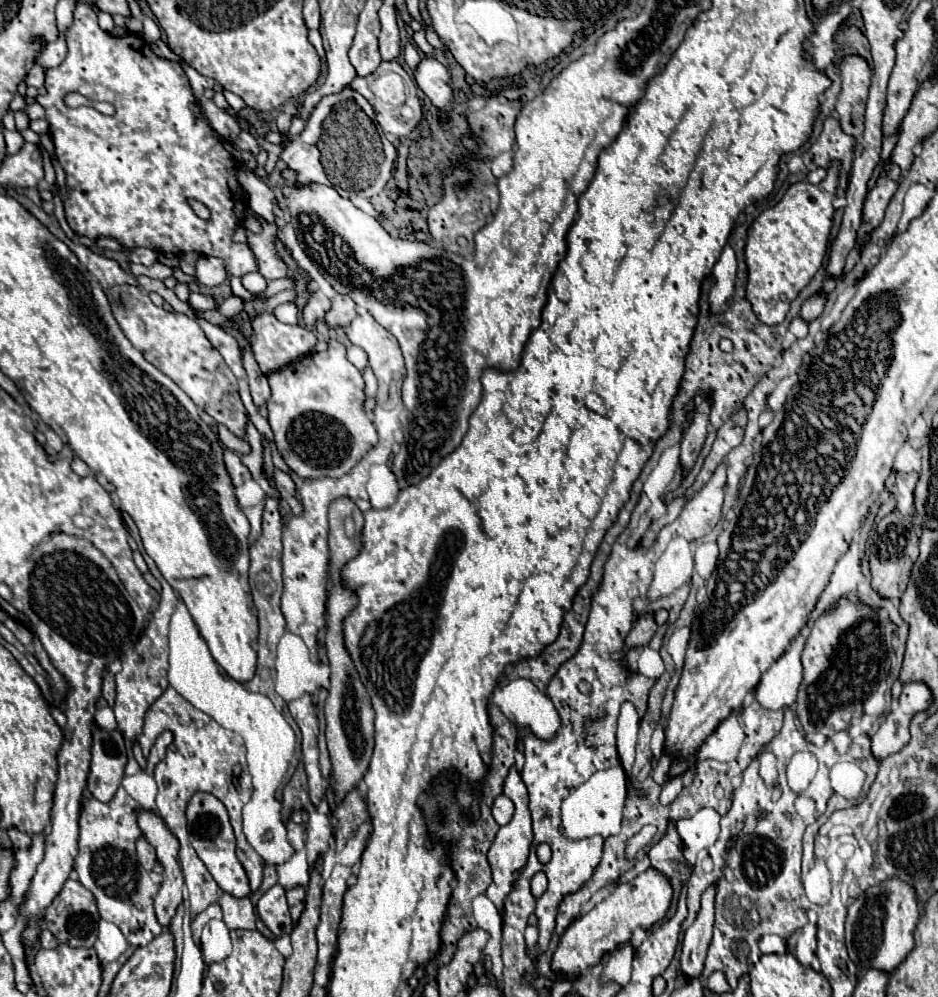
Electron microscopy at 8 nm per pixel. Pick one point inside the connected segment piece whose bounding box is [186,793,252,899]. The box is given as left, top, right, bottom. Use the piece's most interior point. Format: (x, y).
(211, 835)

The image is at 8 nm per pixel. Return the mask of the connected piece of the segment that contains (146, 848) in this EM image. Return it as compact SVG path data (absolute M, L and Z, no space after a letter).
M138 839L136 841L136 851L138 851L138 861L146 871L152 871L156 865L156 851L152 849L152 845L146 839Z

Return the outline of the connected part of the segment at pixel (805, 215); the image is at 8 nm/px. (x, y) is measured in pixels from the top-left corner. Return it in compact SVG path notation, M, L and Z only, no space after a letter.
M838 163L828 169L828 177L818 185L812 185L808 181L794 183L774 207L764 209L752 221L744 247L744 261L748 269L746 297L760 323L782 323L790 309L790 303L810 283L810 279L822 265L834 221L832 199L836 195L836 183Z

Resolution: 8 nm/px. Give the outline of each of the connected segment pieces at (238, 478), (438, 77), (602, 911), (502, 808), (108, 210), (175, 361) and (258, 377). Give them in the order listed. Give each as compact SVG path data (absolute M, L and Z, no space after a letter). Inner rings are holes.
M224 451L224 463L226 463L226 469L228 469L228 475L232 477L232 485L234 487L238 487L238 485L242 485L246 479L250 479L250 473L248 473L248 469L242 465L242 461L240 461L240 457L236 455L236 453L232 453L232 451Z
M422 57L422 61L412 69L414 79L418 87L432 99L432 103L442 109L442 119L446 115L446 107L452 99L452 89L450 89L450 75L448 69L438 63L434 57Z
M648 869L634 877L628 883L614 885L606 899L602 899L592 911L578 917L562 935L560 945L552 957L552 969L564 973L566 977L578 975L588 967L594 967L602 961L602 955L616 949L620 943L630 941L636 927L650 929L656 921L664 919L672 899L672 887L666 877L656 869Z
M500 795L500 797L494 801L494 805L492 805L492 815L494 815L496 823L498 823L498 825L506 825L506 823L512 819L512 809L514 809L512 801L508 801L508 797Z
M78 3L76 9L74 9L74 23L68 27L66 31L66 45L68 45L68 55L64 59L64 63L61 63L56 69L48 69L46 71L46 89L48 89L48 95L46 97L36 97L36 103L40 103L44 109L46 109L46 121L50 125L50 135L52 135L52 141L54 141L54 147L56 147L56 157L60 159L60 165L66 173L66 187L68 187L68 199L64 201L64 211L66 211L66 219L68 219L68 225L78 233L78 235L86 235L90 239L100 239L100 237L110 237L110 239L116 239L120 245L128 247L128 249L134 249L134 247L152 247L154 251L160 247L160 251L164 253L174 253L174 255L184 255L188 251L200 251L202 255L214 255L214 257L220 257L226 261L228 265L228 271L230 275L236 275L236 277L242 277L244 273L250 273L250 271L256 271L256 259L254 259L254 253L250 251L250 247L246 245L234 245L232 243L232 233L234 229L244 221L244 215L246 215L246 207L248 207L248 199L246 199L246 191L240 187L240 183L236 181L236 159L220 145L218 137L212 137L210 135L210 129L208 129L208 123L202 115L202 109L198 107L194 95L192 95L192 89L190 89L190 83L188 83L188 77L184 73L184 69L178 65L178 63L172 63L172 61L166 61L166 59L158 59L150 45L138 37L138 35L124 35L124 37L114 37L114 35L108 35L104 33L100 27L98 27L98 19L96 19L96 11L88 5L88 3ZM68 93L80 93L84 95L86 99L90 101L108 101L114 105L116 113L114 117L106 117L98 111L94 111L92 107L68 107L64 103L64 97ZM194 197L198 201L202 201L210 213L212 213L212 219L210 221L202 221L194 215L194 211L188 207L188 199Z
M116 285L108 291L108 299L118 325L130 343L144 355L144 359L168 375L198 409L204 409L208 415L212 415L216 423L226 425L236 437L246 439L248 415L238 395L236 377L218 349L214 349L206 339L202 327L182 313L168 313L162 307L156 307L150 297L140 291L140 287Z
M244 347L242 349L242 363L244 363L244 369L248 373L248 385L250 385L250 393L252 393L252 399L256 403L256 407L260 403L264 403L268 397L270 397L270 387L268 387L268 377L260 371L256 359L254 359L254 353L250 347Z

